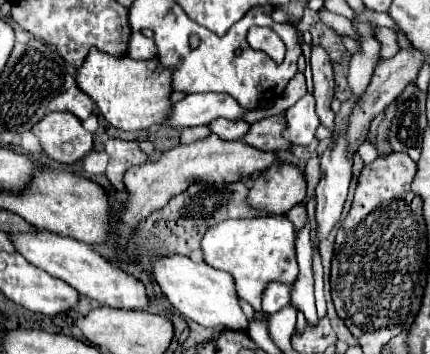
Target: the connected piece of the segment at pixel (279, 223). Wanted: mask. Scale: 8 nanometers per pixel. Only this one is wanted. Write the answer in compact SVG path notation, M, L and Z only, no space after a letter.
M282 215L228 219L212 225L206 231L202 239L202 251L206 263L214 269L230 273L236 281L236 291L240 297L246 299L256 311L260 311L260 289L264 289L268 281L294 283L298 277L294 241L296 229L292 221Z

